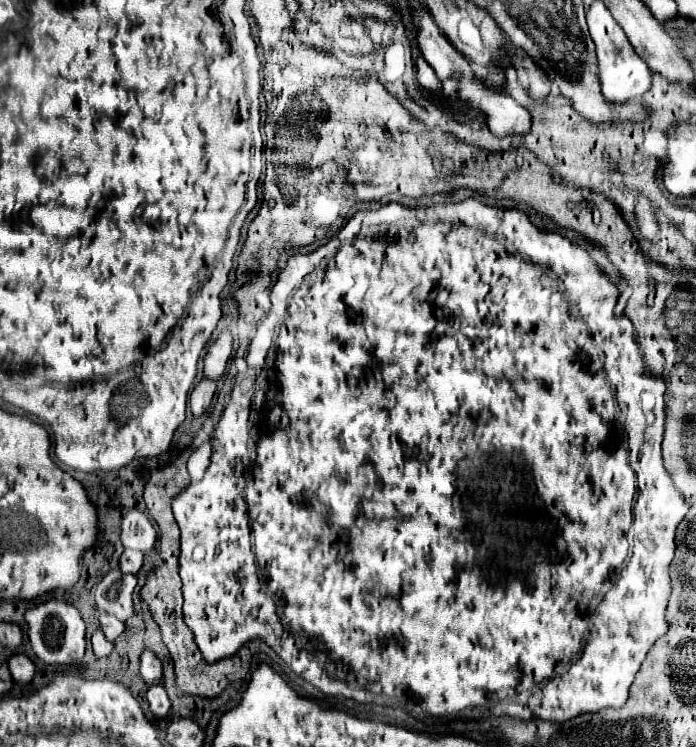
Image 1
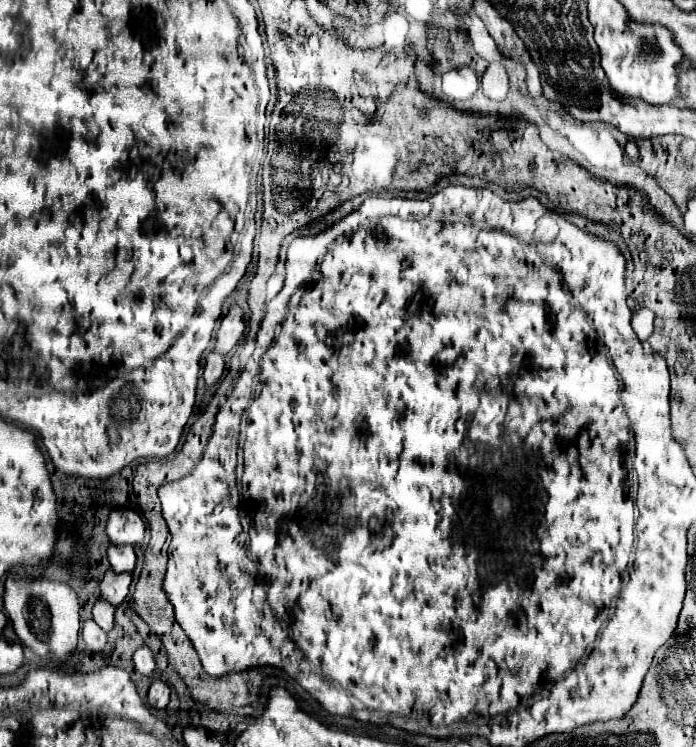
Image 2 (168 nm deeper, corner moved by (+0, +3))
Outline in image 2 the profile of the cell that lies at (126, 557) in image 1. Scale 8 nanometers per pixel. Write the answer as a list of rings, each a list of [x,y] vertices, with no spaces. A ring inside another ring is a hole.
[[[111,545],[107,553],[109,553],[109,563],[111,563],[113,571],[131,573],[135,569],[137,557],[135,557],[135,551],[131,545]]]

